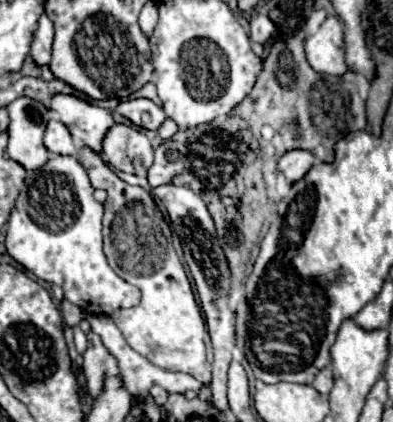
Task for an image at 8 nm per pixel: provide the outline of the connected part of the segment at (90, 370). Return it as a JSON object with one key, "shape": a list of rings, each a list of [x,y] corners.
{"shape":[[[95,331],[87,333],[87,349],[83,353],[83,371],[89,379],[91,395],[97,395],[105,375],[119,373],[115,357],[105,349],[101,337]]]}

